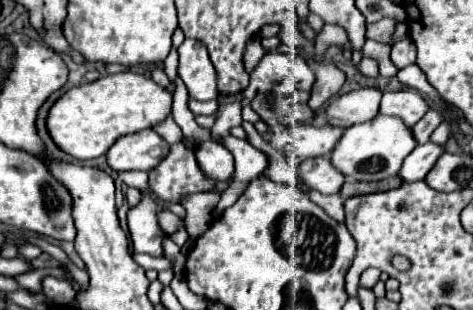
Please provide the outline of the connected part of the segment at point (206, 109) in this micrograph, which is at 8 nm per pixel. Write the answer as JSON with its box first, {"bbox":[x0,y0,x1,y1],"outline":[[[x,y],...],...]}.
{"bbox":[188,101,218,115],"outline":[[[188,101],[188,105],[190,105],[192,113],[196,113],[196,115],[212,115],[218,109],[218,101],[206,101],[206,103],[202,103],[202,101]]]}

